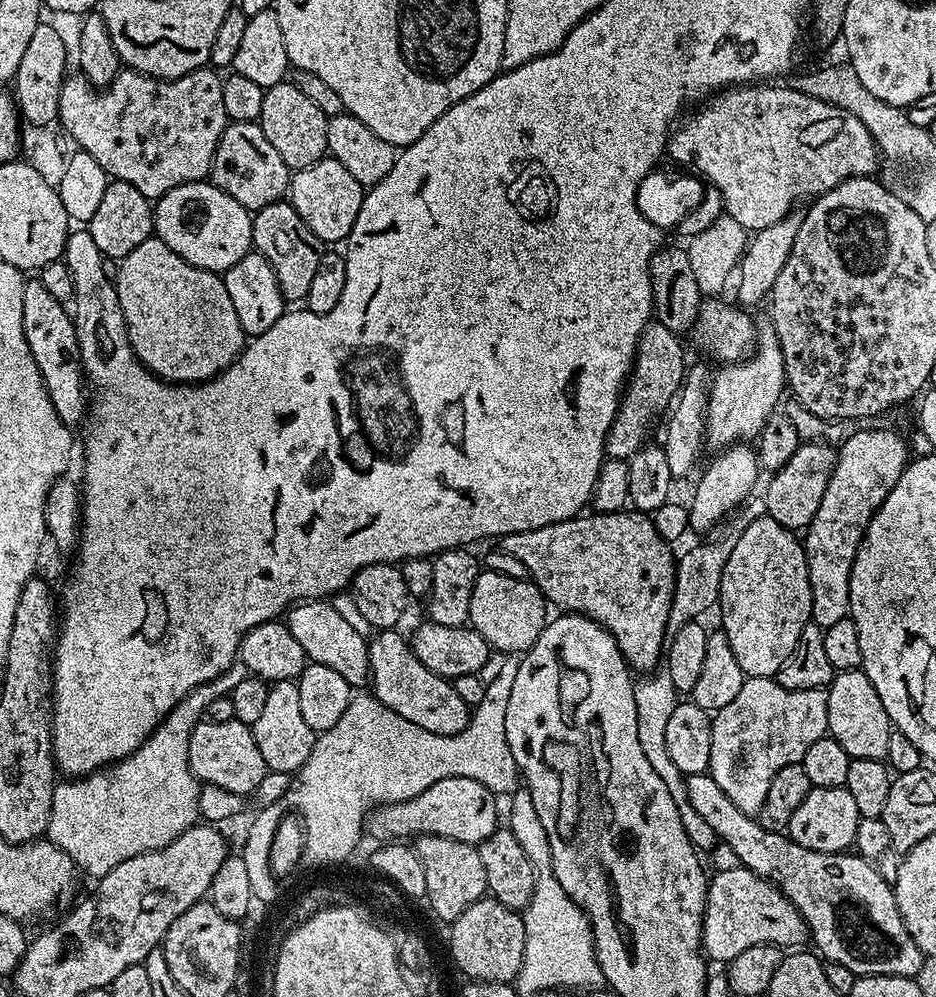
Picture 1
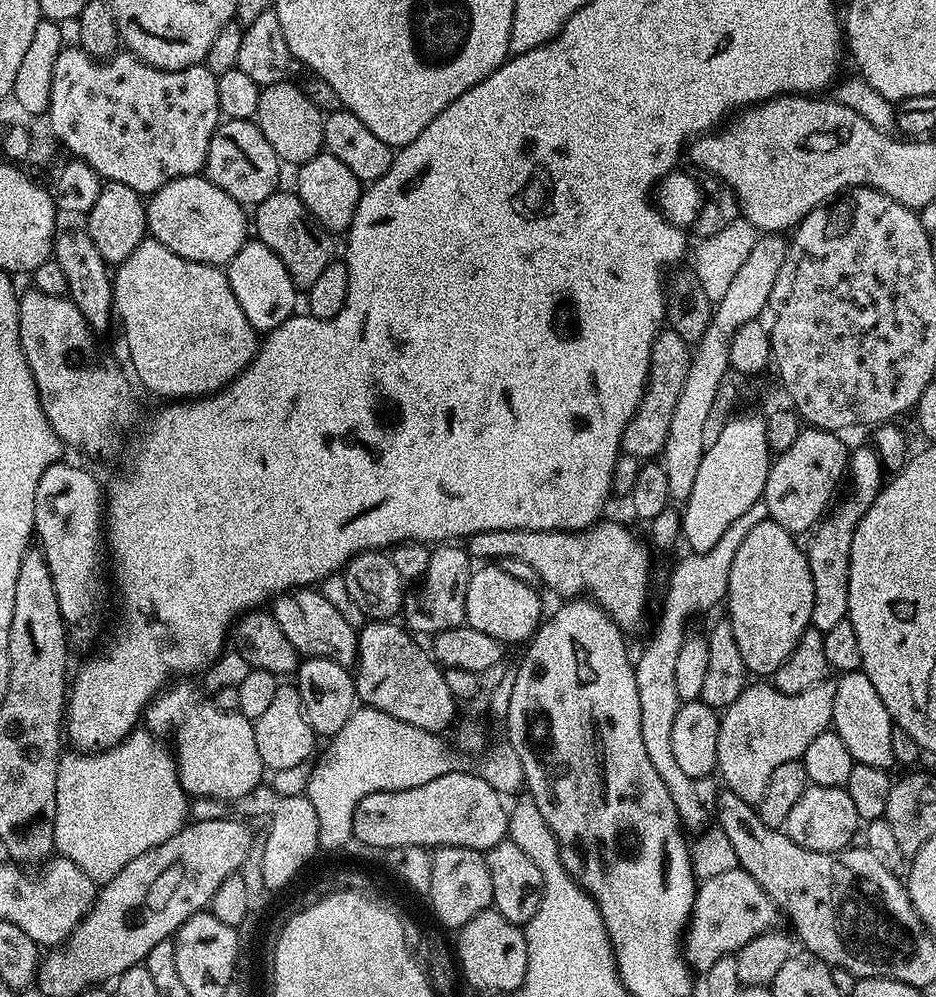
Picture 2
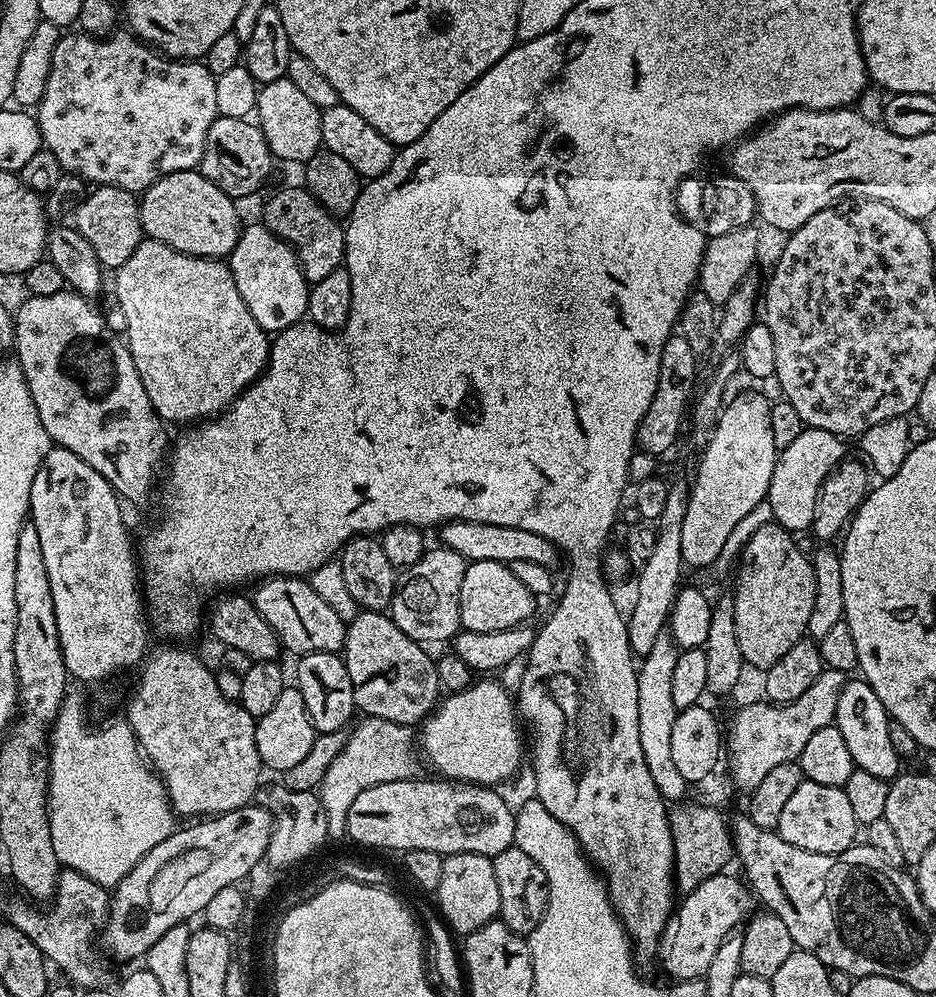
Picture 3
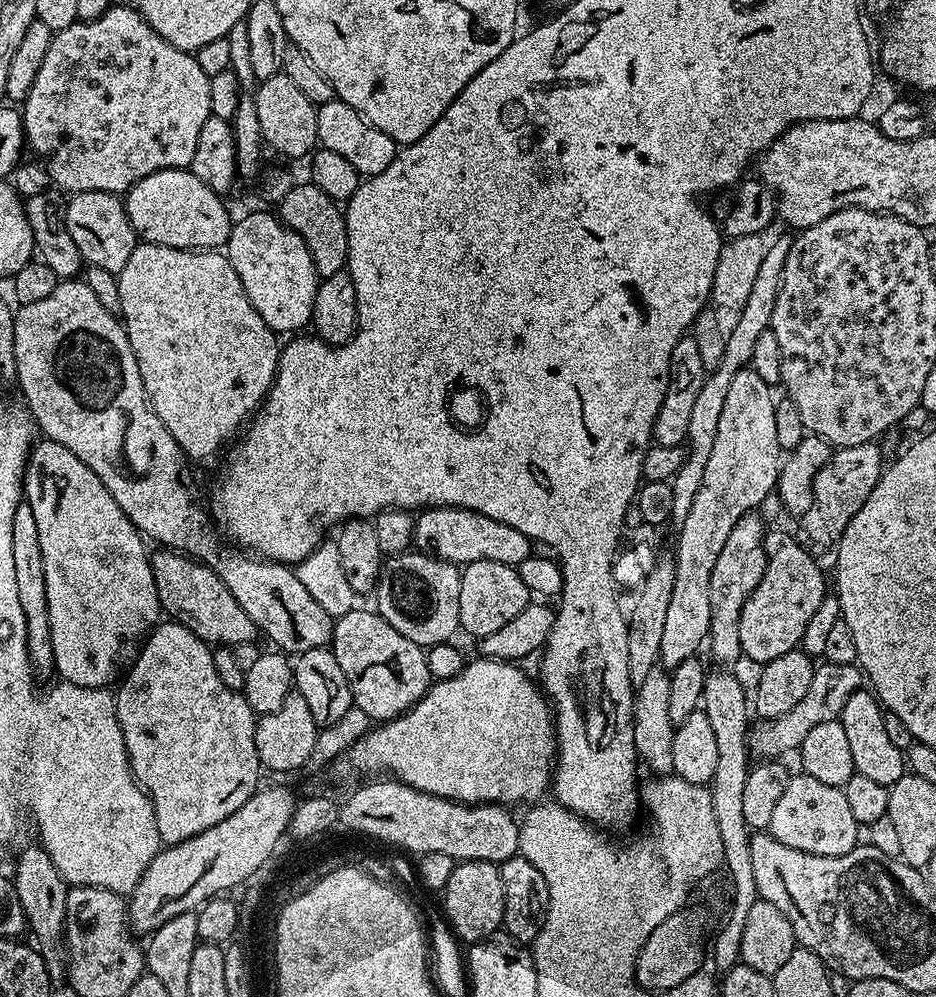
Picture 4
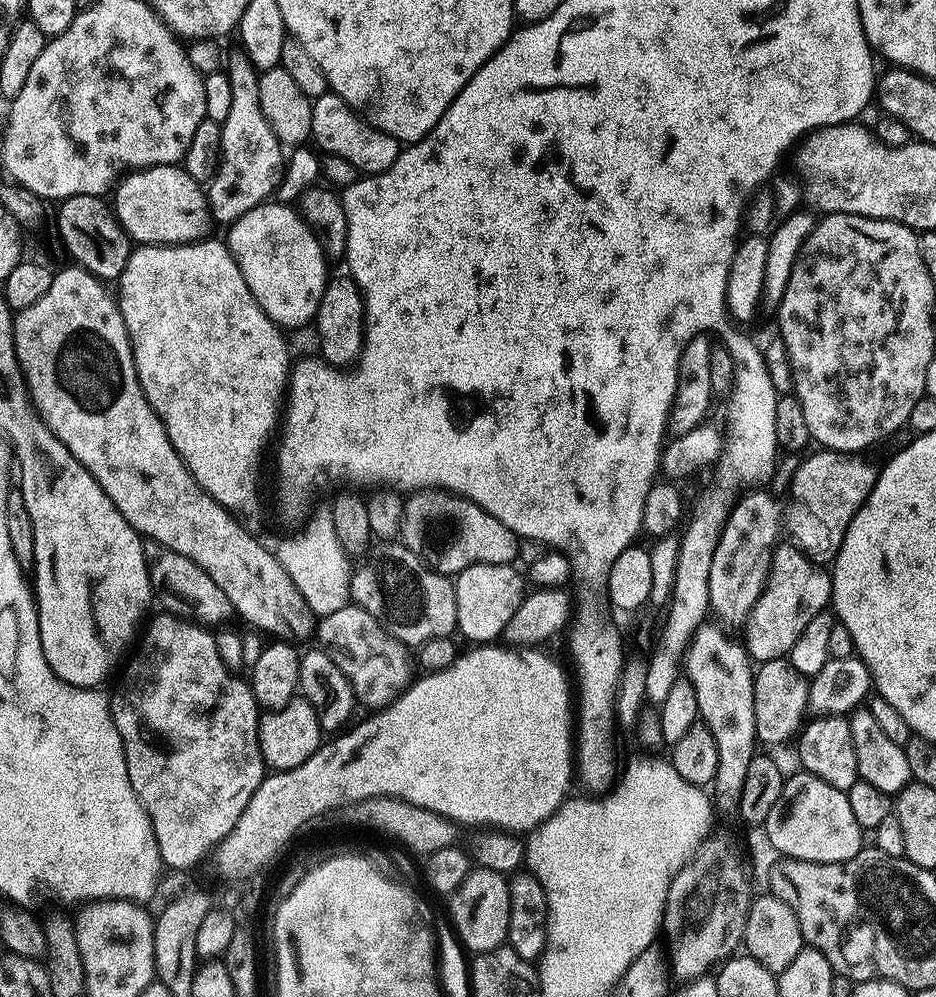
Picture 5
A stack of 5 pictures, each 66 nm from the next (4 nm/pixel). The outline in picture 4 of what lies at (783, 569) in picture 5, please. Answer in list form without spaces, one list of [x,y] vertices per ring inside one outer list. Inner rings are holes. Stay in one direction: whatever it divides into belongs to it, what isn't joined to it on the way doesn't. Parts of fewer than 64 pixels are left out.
[[[776,528],[765,531],[766,570],[762,582],[754,586],[746,606],[742,606],[742,622],[738,622],[738,635],[742,637],[741,653],[763,666],[781,654],[800,648],[806,626],[814,610],[822,606],[826,595],[824,572],[816,565],[817,557],[803,543],[801,545],[788,532]]]

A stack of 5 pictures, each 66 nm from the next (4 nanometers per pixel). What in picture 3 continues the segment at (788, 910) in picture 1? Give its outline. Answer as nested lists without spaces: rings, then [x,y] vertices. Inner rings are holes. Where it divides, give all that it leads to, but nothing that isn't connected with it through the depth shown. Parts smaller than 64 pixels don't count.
[[[721,874],[706,878],[706,882],[697,884],[691,892],[683,897],[684,901],[679,901],[670,923],[665,927],[664,934],[660,938],[658,949],[658,961],[664,967],[664,972],[672,976],[673,981],[692,980],[704,978],[710,968],[710,962],[714,959],[714,954],[718,948],[732,932],[737,931],[753,915],[754,896],[749,885],[745,883],[739,875],[728,876]]]

